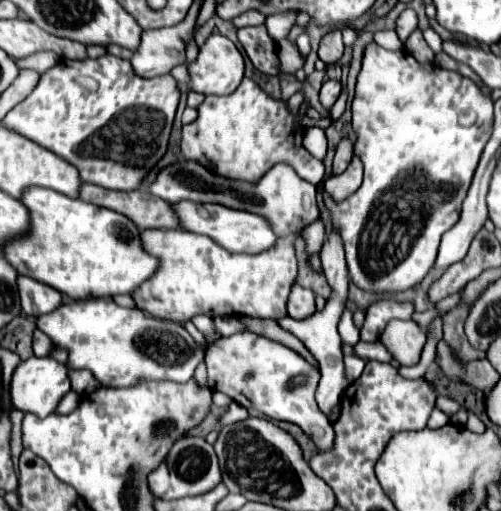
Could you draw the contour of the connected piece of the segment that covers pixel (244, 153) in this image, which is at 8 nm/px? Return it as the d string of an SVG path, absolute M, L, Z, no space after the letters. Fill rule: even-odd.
M245 76L233 94L205 96L197 112L197 120L183 126L181 154L185 158L201 160L221 176L257 182L279 162L297 166L299 154L303 154L303 178L315 178L315 182L323 180L323 162L313 158L301 144L303 126L295 122L283 100L271 98L251 78Z

